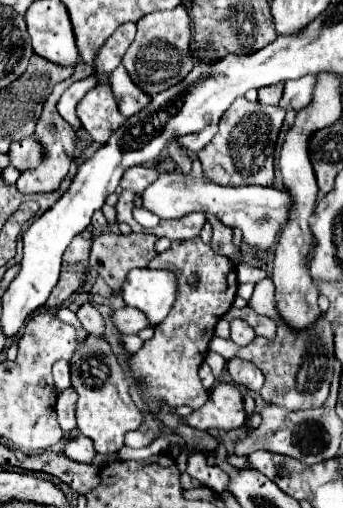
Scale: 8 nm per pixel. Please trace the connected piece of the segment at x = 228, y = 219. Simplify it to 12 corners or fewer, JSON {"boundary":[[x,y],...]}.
{"boundary":[[161,173],[141,195],[161,219],[209,211],[269,251],[291,195],[277,187],[223,187]]}

